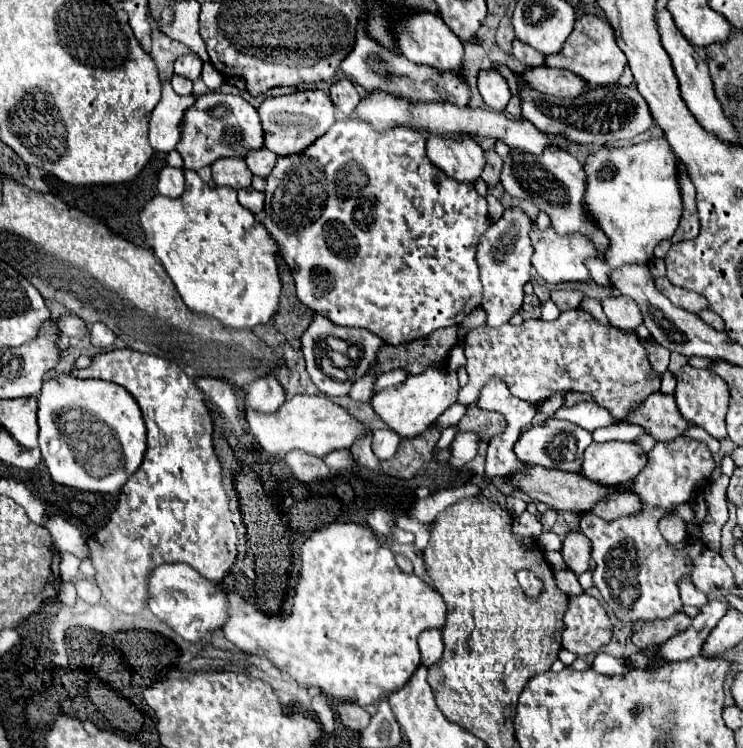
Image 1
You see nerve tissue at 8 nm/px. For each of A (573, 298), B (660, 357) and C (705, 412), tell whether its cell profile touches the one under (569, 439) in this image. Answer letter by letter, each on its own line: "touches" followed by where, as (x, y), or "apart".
A: apart
B: apart
C: apart

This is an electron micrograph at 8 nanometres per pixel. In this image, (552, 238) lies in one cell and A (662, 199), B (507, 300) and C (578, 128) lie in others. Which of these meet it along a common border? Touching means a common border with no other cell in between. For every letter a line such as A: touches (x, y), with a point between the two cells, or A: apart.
A: touches (587, 266)
B: touches (532, 245)
C: apart

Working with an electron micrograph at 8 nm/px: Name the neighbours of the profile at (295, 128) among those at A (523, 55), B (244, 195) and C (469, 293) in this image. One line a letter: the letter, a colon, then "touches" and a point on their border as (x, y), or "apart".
A: apart
B: apart
C: touches (312, 143)

